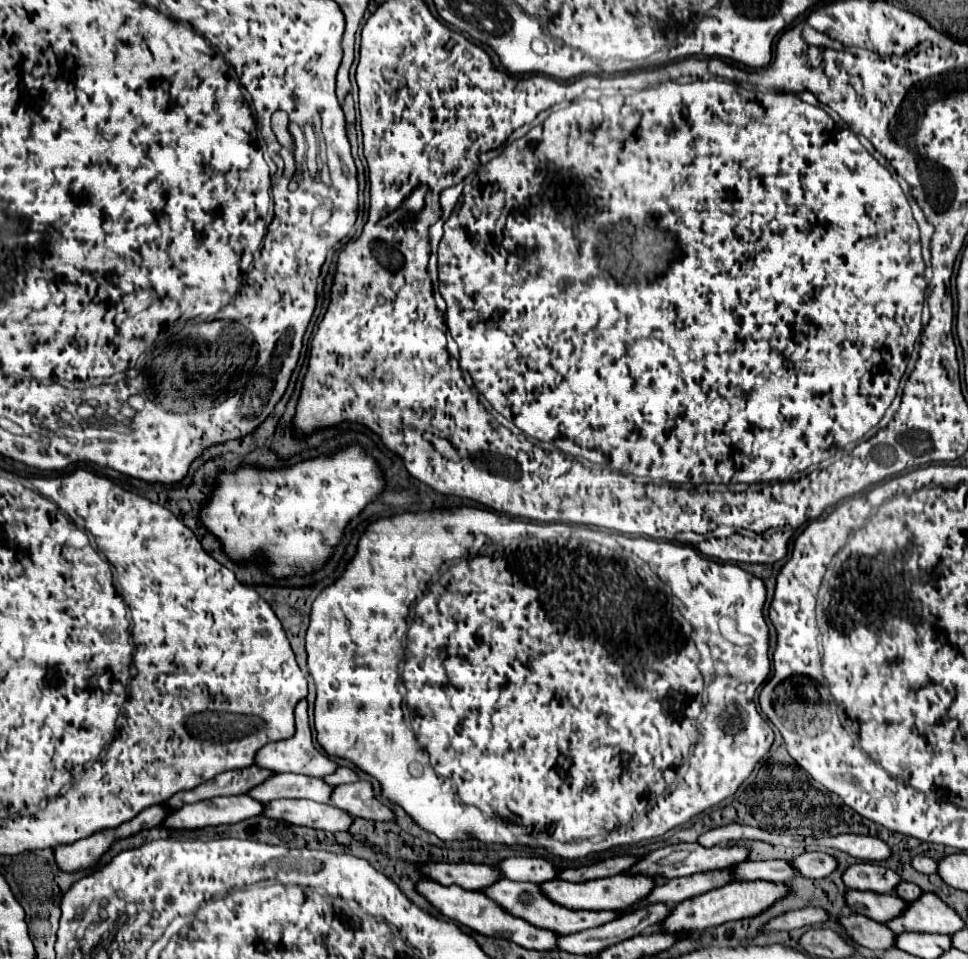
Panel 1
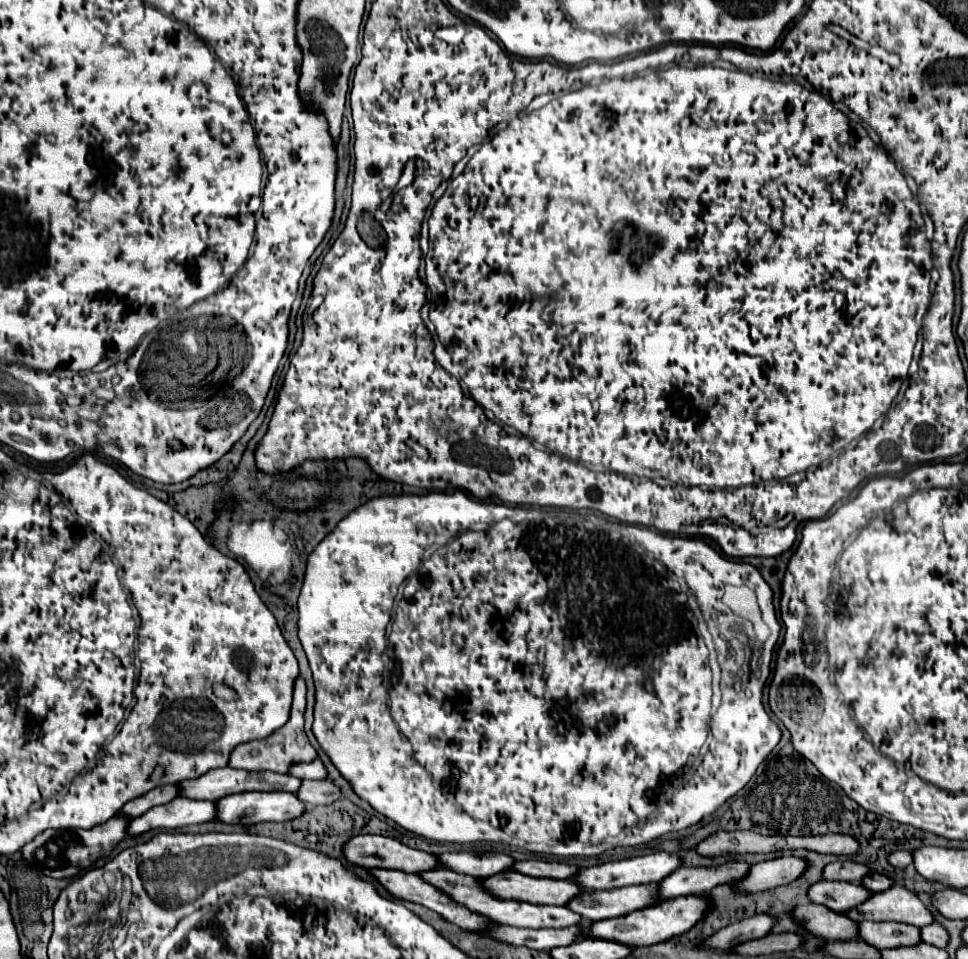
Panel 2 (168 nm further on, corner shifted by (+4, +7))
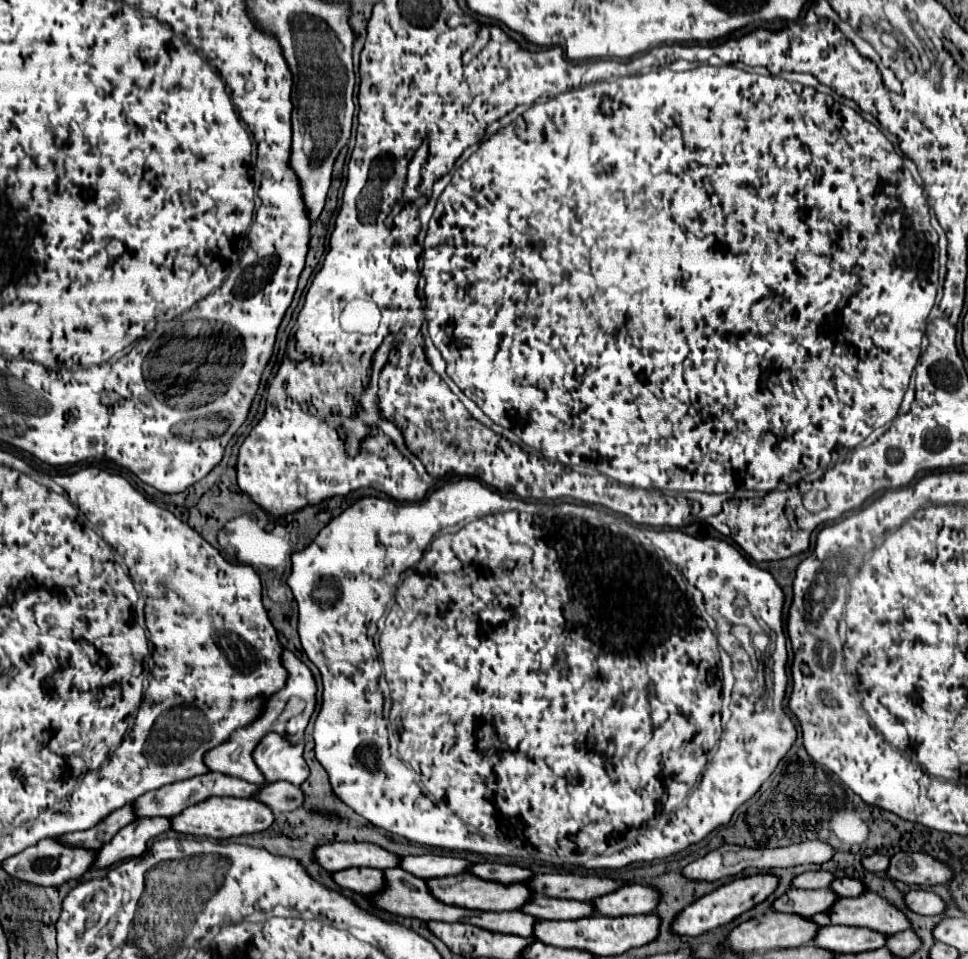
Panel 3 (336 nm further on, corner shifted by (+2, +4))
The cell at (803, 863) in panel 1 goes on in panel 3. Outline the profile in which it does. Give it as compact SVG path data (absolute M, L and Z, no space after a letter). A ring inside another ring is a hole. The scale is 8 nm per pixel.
M751 875L751 877L737 879L733 883L727 883L719 889L715 889L713 893L697 899L689 907L685 907L675 917L675 921L671 925L671 933L679 935L679 937L697 937L697 935L703 935L703 933L707 933L719 925L731 923L741 913L745 913L745 911L753 909L757 903L765 901L773 893L775 887L777 887L777 877L773 877L773 875Z

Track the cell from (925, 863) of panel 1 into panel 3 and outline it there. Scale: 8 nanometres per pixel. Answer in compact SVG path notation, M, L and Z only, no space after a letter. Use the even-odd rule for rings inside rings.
M871 855L871 857L863 857L861 859L861 865L867 871L873 871L873 873L887 871L887 863L889 863L889 857L885 857L885 855Z

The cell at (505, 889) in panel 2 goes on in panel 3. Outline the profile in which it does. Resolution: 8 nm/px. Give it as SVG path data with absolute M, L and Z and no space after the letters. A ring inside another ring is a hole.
M461 873L461 875L445 875L445 877L437 877L437 879L425 879L429 893L445 903L445 905L455 905L455 907L463 907L463 909L479 909L479 911L511 911L517 909L521 903L525 903L531 893L527 891L527 887L523 887L523 883L515 885L511 883L511 887L503 887L501 883L487 883L485 879L479 879L471 873Z

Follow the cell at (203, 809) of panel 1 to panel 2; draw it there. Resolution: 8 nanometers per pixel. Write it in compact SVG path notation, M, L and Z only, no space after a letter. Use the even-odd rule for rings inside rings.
M175 798L169 804L155 806L143 816L135 818L133 824L129 824L131 836L143 834L147 830L157 830L157 828L181 828L189 824L203 824L203 822L213 822L217 818L217 804L209 800L189 800L189 798Z

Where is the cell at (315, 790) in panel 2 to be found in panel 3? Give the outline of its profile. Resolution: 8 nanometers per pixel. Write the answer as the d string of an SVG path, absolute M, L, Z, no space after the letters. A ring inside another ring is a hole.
M275 781L269 785L263 785L257 793L255 799L259 799L263 805L267 805L271 811L281 813L281 811L293 811L299 809L303 803L303 793L299 787L283 781Z

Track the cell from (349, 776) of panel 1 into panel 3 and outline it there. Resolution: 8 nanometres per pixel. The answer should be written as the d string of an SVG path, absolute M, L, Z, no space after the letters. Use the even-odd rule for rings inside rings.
M267 733L253 751L253 761L263 771L265 781L289 781L301 785L309 777L309 767L303 759L303 747L291 743L279 733Z

